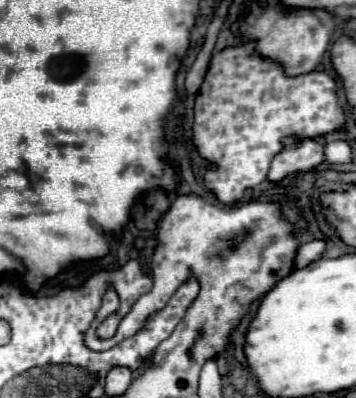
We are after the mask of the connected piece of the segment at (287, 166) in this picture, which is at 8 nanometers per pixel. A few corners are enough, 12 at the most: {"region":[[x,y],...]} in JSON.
{"region":[[287,138],[273,158],[267,180],[273,184],[325,162],[321,142]]}

